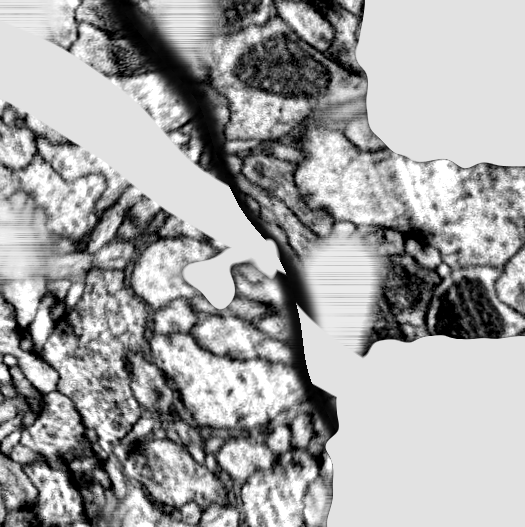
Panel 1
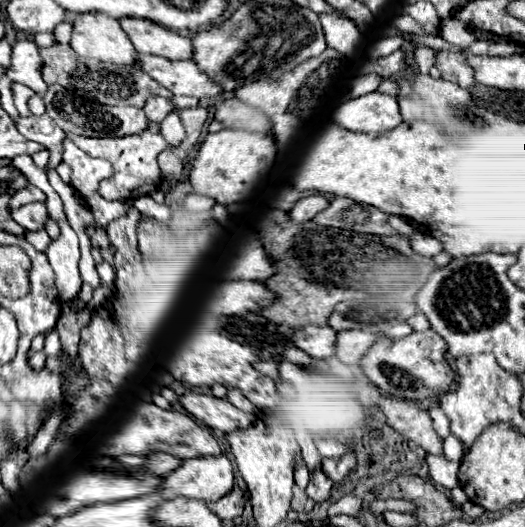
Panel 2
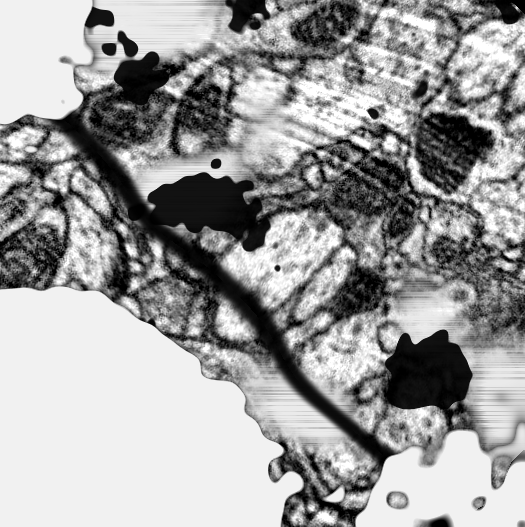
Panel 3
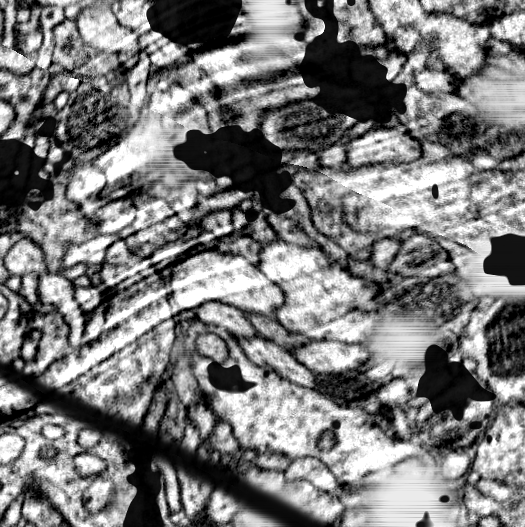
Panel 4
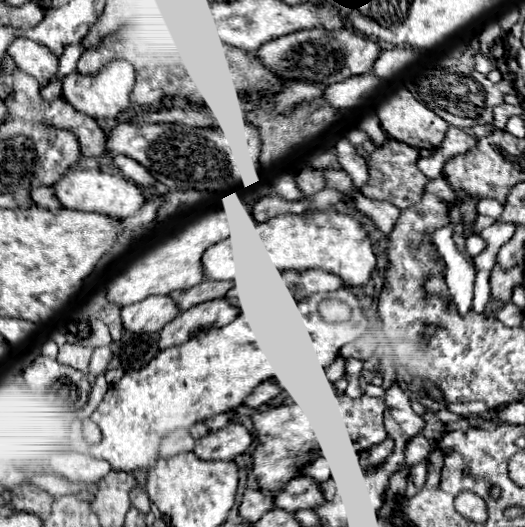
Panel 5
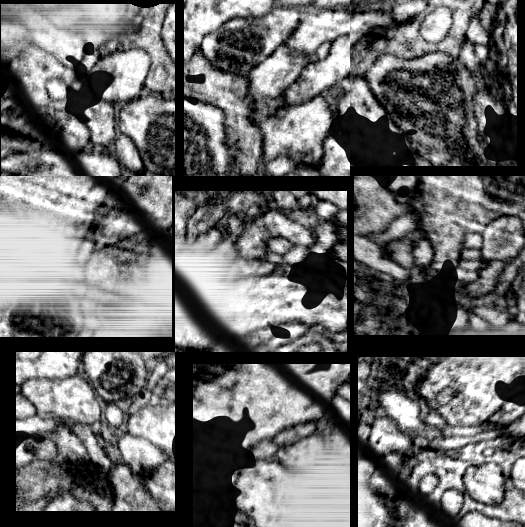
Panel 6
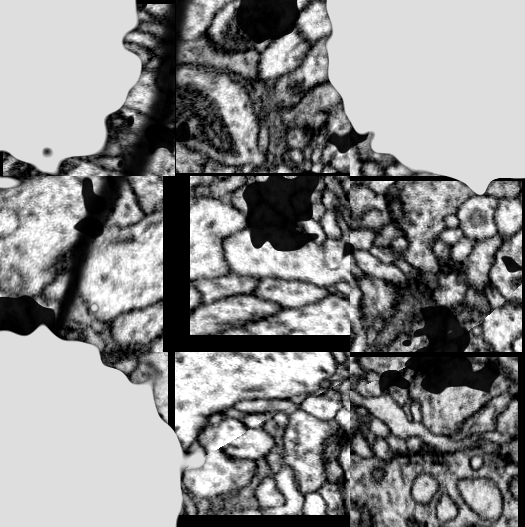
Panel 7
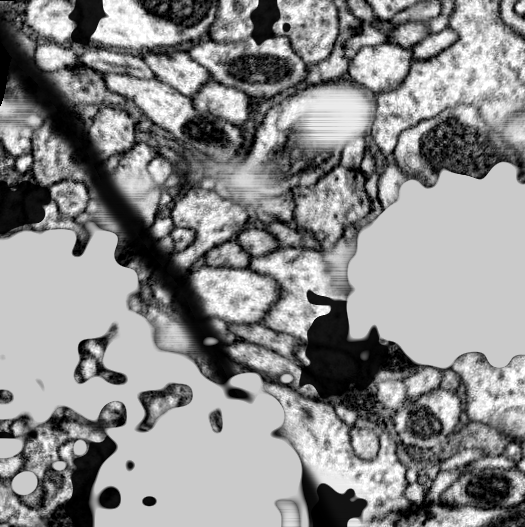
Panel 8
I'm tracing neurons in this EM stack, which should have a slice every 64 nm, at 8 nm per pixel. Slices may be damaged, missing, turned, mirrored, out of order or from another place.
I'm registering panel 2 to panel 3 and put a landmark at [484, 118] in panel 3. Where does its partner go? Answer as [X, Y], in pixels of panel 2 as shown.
[524, 308]

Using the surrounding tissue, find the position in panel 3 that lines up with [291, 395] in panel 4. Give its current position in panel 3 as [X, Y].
[334, 338]

